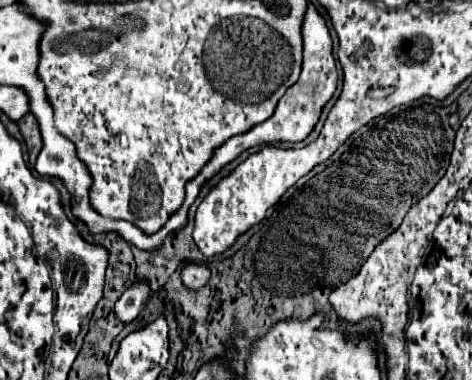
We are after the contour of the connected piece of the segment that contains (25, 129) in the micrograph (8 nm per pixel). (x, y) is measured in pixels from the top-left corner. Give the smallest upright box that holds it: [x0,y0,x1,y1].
[19,114,41,164]

